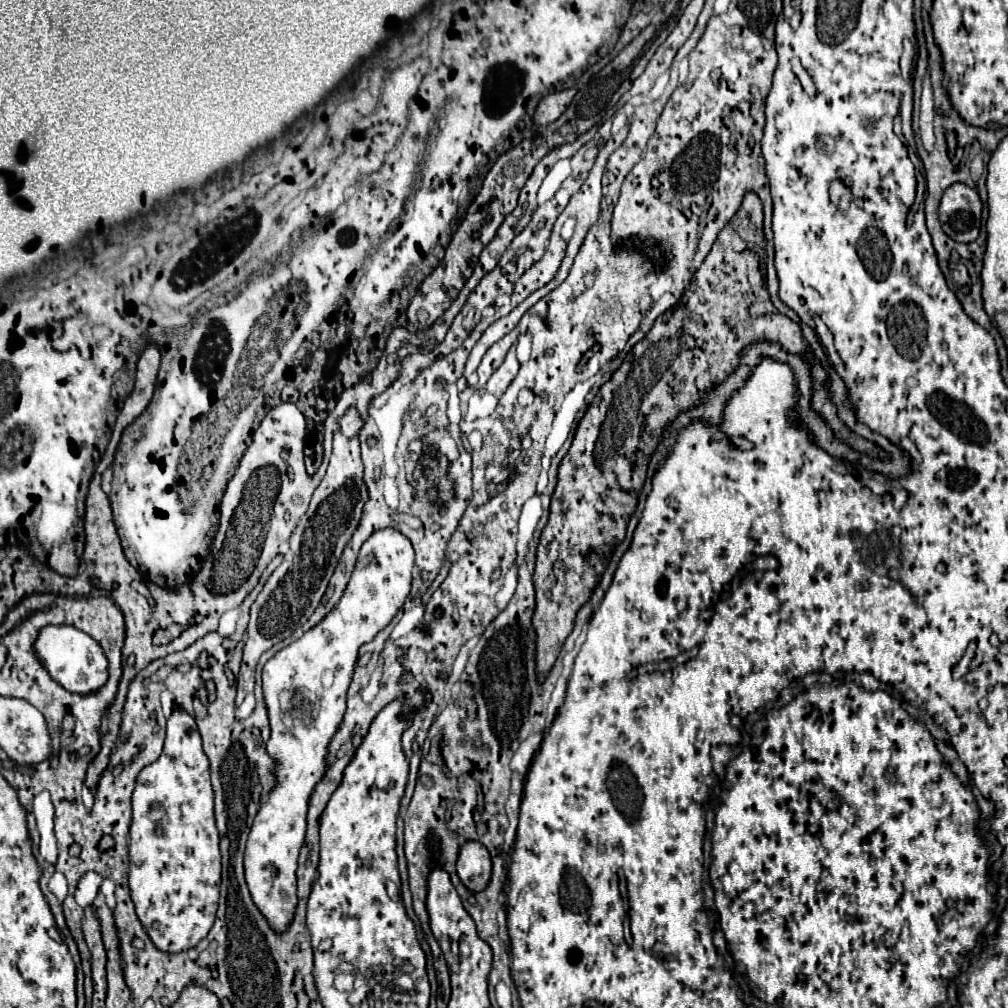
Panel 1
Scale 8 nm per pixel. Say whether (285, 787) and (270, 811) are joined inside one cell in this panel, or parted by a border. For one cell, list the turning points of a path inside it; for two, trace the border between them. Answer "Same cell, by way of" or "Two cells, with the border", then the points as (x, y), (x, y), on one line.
Same cell, by way of (271, 811)

